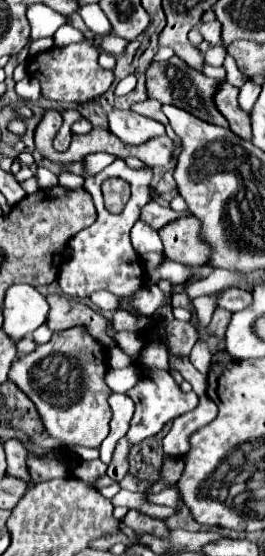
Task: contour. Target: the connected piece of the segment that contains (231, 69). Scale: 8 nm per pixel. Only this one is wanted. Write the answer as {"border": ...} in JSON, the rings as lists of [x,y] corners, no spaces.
{"border":[[[227,53],[224,64],[223,64],[227,76],[226,81],[237,88],[241,88],[244,83],[249,80],[244,74],[238,69],[235,60]]]}

